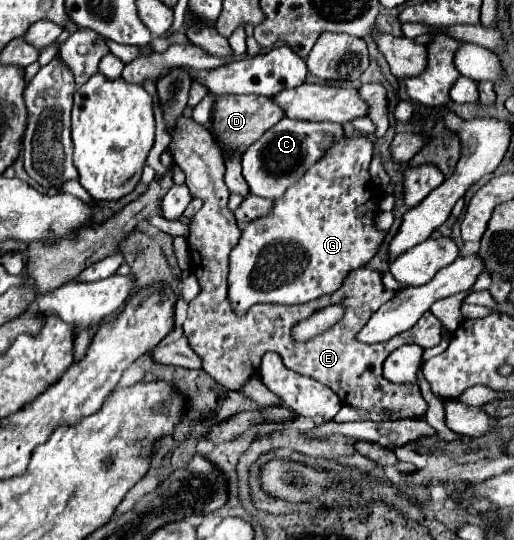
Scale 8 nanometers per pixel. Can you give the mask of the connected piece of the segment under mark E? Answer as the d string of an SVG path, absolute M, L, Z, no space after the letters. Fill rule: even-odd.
M183 118L183 124L179 124L179 132L175 132L173 142L169 144L169 150L173 152L175 164L187 176L187 186L191 190L191 196L203 200L201 210L193 216L189 224L189 236L187 236L189 250L191 250L191 270L197 276L201 292L189 302L187 320L183 324L189 344L203 360L203 370L225 388L239 390L243 382L249 380L251 374L255 374L255 370L259 368L259 360L263 352L273 350L281 356L287 368L329 386L331 390L337 392L337 396L345 404L351 404L365 412L379 412L385 408L385 410L397 412L393 418L425 416L427 402L423 400L419 386L393 384L385 380L381 374L381 366L383 366L383 360L389 356L389 352L393 352L401 344L413 342L423 348L437 346L441 342L441 330L443 330L441 322L431 312L425 312L411 330L401 332L399 336L393 336L383 344L359 344L355 340L357 332L368 322L371 314L391 300L395 293L394 290L383 288L381 272L375 272L369 268L351 270L339 290L331 294L323 294L311 302L295 304L295 306L255 304L255 308L249 308L247 316L243 318L235 316L231 312L231 306L227 304L227 272L229 272L229 252L239 242L241 230L237 226L235 216L227 208L229 188L223 182L225 164L221 158L221 150L215 138L207 132L207 128L195 124L191 118ZM335 300L343 300L343 304L347 304L347 312L343 320L335 324L331 332L325 332L323 336L317 336L307 344L295 344L289 336L291 324L303 316L309 316L311 310L323 308L323 304L335 304Z

